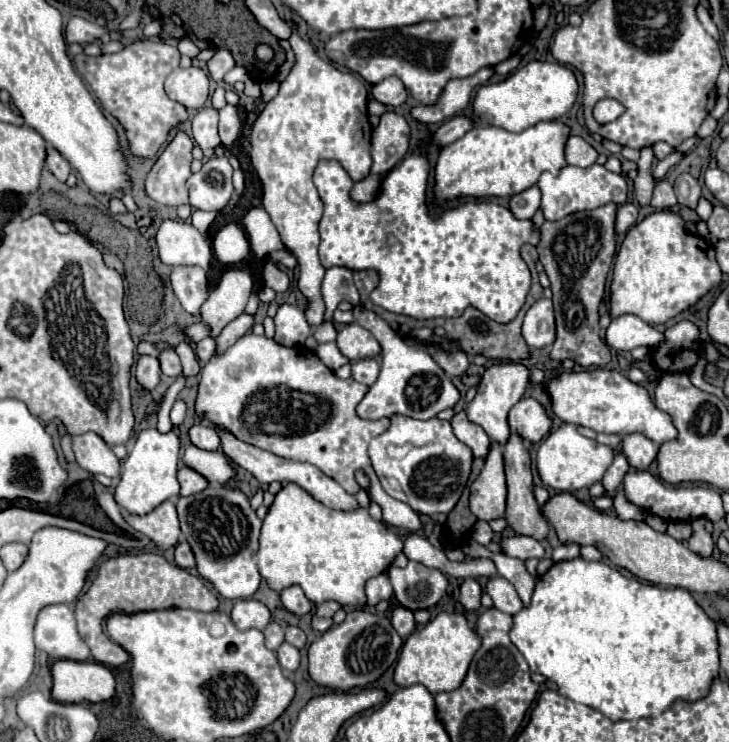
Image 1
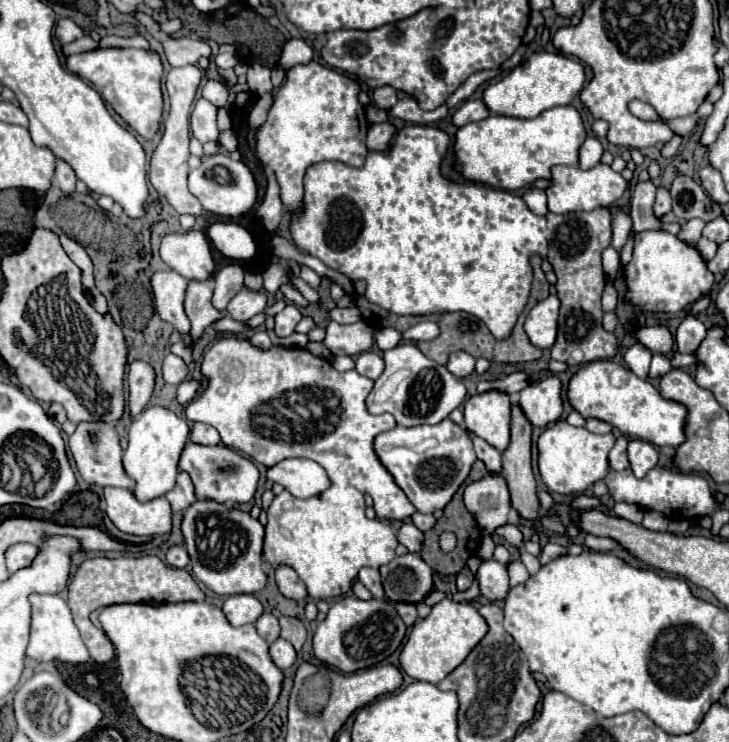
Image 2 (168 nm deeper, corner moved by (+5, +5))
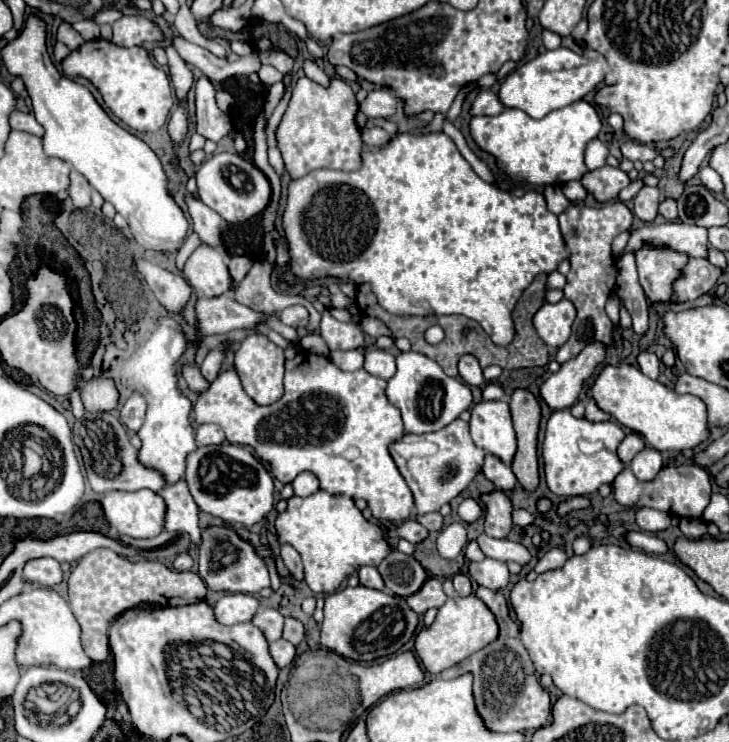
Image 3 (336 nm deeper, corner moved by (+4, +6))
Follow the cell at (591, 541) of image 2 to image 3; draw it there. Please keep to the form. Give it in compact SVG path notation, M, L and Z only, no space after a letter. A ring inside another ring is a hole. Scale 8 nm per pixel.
M641 530L627 532L625 542L631 548L637 548L637 550L643 550L643 552L649 552L649 554L665 554L669 550L663 540L659 540L657 536L649 534L649 532L641 532Z

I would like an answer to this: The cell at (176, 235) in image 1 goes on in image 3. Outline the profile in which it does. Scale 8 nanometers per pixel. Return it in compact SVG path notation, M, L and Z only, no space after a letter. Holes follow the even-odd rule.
M201 244L185 262L183 276L199 296L219 296L231 288L231 276L219 248Z

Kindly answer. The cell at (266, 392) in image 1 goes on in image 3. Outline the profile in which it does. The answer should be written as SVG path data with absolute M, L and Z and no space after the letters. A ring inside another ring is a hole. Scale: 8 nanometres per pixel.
M303 350L297 352L293 360L285 360L285 392L277 402L269 406L253 402L253 398L243 390L239 374L231 364L229 370L221 372L209 390L199 396L193 412L197 414L197 424L213 422L221 426L227 442L255 448L257 457L269 462L271 472L279 482L289 484L299 472L309 470L317 474L321 488L331 492L349 492L353 498L365 498L377 520L403 522L413 510L413 496L389 456L387 446L403 436L403 422L399 410L385 400L385 384L385 380L365 372L363 368L355 372L343 372L327 356Z

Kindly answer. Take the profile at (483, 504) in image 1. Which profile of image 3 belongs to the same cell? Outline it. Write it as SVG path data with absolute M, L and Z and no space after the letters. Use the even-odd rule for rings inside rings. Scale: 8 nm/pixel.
M493 490L479 496L485 506L485 534L491 538L507 538L513 528L511 500L503 490Z

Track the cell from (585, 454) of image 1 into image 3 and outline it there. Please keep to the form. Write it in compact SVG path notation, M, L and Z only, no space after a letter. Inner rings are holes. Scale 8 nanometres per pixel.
M569 410L553 412L545 428L545 440L543 440L543 452L541 452L543 464L545 464L545 482L549 490L557 496L571 498L571 496L585 496L585 494L597 492L601 484L611 484L613 478L625 466L617 458L617 444L623 438L625 438L623 428L613 420L593 424L593 422L587 422L585 418L573 418ZM595 440L601 440L603 444Z

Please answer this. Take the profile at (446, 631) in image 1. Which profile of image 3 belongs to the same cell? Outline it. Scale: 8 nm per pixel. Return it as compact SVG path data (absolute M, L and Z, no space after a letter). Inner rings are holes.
M477 596L449 598L437 612L431 626L423 626L415 638L415 654L421 660L425 672L439 676L443 670L463 662L473 652L485 648L497 638L497 622L489 608Z

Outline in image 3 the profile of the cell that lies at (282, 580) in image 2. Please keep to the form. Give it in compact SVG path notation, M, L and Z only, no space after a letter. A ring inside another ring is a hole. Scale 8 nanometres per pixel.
M283 544L281 546L281 560L283 560L289 576L293 580L301 582L303 580L303 564L301 564L301 558L299 558L297 550L293 546L289 546L289 544Z

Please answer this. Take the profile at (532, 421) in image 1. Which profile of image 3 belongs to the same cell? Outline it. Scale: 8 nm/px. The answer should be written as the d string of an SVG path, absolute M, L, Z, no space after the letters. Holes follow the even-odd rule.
M591 344L583 348L583 352L565 362L559 372L551 374L539 388L541 400L551 410L565 410L571 408L581 392L583 382L593 374L595 366L605 358L603 344Z

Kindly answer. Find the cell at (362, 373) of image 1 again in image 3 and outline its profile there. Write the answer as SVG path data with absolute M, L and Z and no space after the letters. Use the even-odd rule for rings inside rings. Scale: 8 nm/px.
M371 350L371 352L365 352L365 364L363 368L373 374L373 376L379 376L383 380L389 380L389 376L393 376L393 372L397 370L395 368L395 356L385 352L385 350Z

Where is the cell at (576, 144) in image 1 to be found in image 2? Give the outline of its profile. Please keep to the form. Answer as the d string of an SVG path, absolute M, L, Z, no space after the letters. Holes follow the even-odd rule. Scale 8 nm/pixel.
M588 137L580 147L580 167L582 169L596 167L600 163L602 153L604 153L604 147L598 141L598 137Z

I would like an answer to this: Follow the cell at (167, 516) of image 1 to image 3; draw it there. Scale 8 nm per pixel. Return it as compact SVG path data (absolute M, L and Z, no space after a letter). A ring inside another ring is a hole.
M109 492L101 500L107 522L131 538L155 538L165 530L165 500L159 492Z

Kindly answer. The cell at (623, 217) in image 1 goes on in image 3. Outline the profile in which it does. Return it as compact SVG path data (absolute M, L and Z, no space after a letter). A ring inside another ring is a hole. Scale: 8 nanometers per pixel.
M625 252L617 262L617 290L615 294L623 300L625 308L629 310L633 318L633 330L637 334L645 334L649 328L649 306L643 288L637 280L637 268L635 268L635 256L631 252Z

